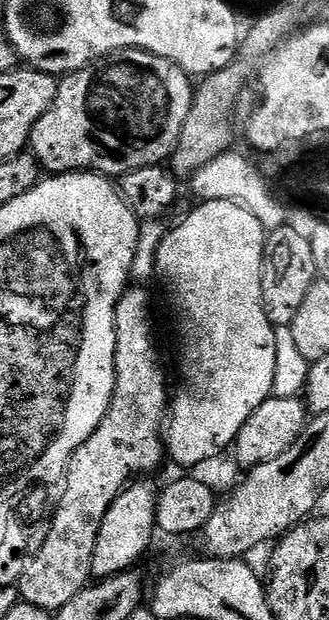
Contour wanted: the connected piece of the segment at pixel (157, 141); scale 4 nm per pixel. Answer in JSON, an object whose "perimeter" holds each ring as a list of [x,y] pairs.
{"perimeter":[[[132,49],[129,51],[116,51],[98,61],[92,62],[90,65],[83,67],[80,71],[70,72],[59,79],[59,88],[57,89],[57,97],[53,101],[53,105],[49,105],[49,109],[44,115],[38,119],[37,125],[31,130],[31,141],[29,144],[30,152],[36,163],[44,172],[50,174],[67,174],[75,171],[94,171],[96,174],[108,177],[122,177],[135,172],[137,169],[156,167],[170,160],[175,153],[175,147],[179,143],[181,137],[181,129],[185,125],[185,121],[189,117],[189,109],[193,98],[193,79],[188,75],[184,68],[178,63],[169,61],[165,57],[157,57],[148,51],[140,51]]]}

